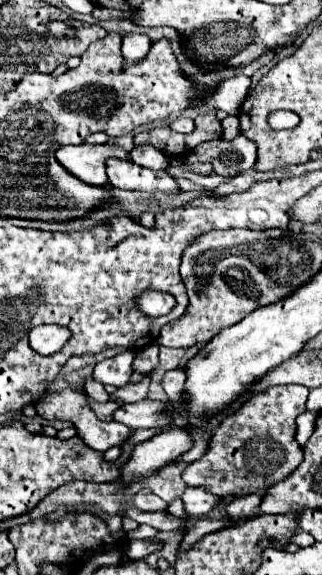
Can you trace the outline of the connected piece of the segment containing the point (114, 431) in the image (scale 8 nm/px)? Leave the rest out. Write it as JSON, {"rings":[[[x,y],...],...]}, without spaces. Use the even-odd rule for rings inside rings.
{"rings":[[[66,386],[66,388],[56,390],[56,392],[46,392],[46,396],[42,400],[38,400],[34,404],[34,408],[36,408],[38,416],[44,418],[44,420],[64,420],[64,422],[70,422],[72,426],[76,426],[76,430],[78,430],[80,438],[84,440],[84,444],[88,444],[94,450],[104,452],[106,462],[108,460],[112,462],[112,460],[120,458],[118,444],[124,444],[132,436],[132,432],[134,432],[132,428],[128,428],[128,426],[124,426],[120,422],[114,422],[114,420],[112,422],[102,422],[102,420],[98,420],[96,414],[92,412],[92,408],[88,404],[88,398],[86,398],[86,394],[84,394],[82,388],[70,388],[70,386]],[[112,446],[116,446],[116,448],[112,448]]]}

